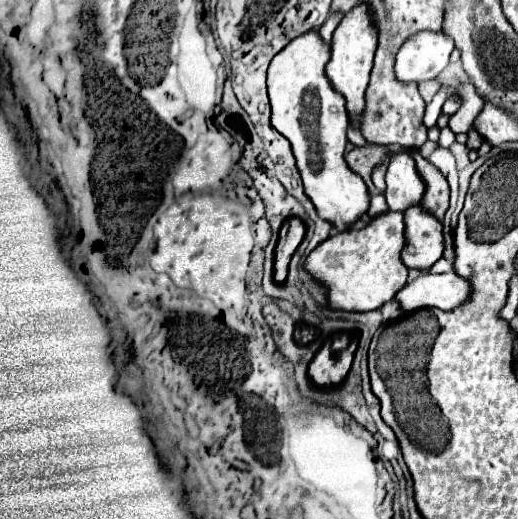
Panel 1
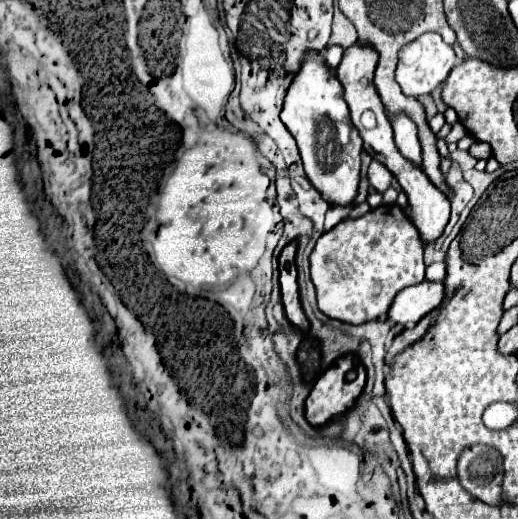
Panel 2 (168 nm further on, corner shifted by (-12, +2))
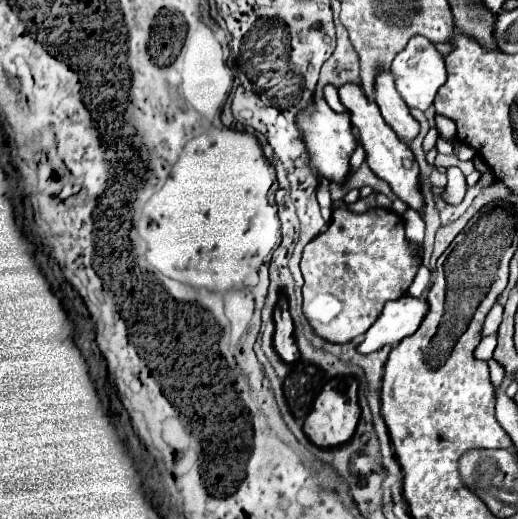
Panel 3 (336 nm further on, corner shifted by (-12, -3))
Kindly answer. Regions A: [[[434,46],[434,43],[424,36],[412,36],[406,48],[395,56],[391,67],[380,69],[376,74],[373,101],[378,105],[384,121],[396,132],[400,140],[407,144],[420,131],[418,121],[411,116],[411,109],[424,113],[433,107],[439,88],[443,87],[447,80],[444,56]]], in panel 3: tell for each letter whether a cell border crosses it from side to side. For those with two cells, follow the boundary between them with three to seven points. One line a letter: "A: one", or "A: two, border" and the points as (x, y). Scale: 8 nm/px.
A: two, border (390, 68), (396, 91), (410, 109)

